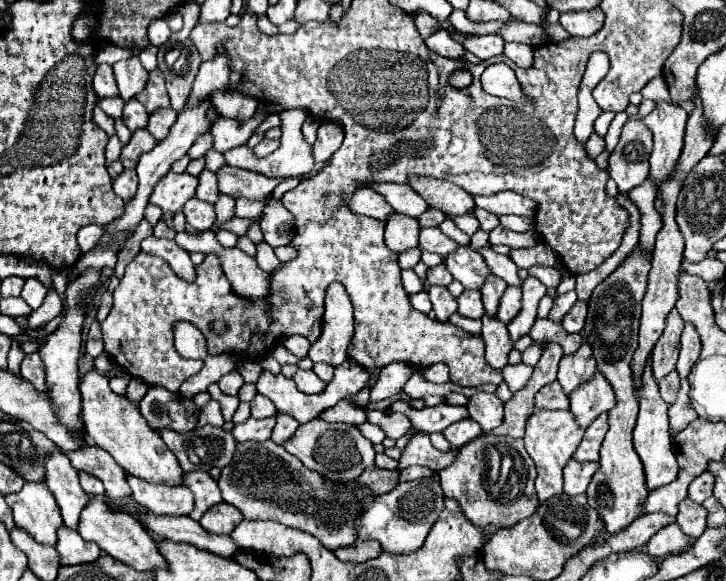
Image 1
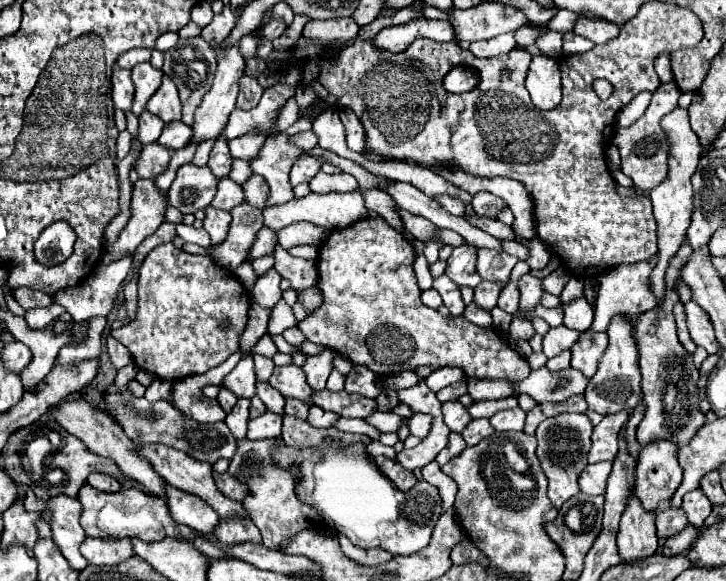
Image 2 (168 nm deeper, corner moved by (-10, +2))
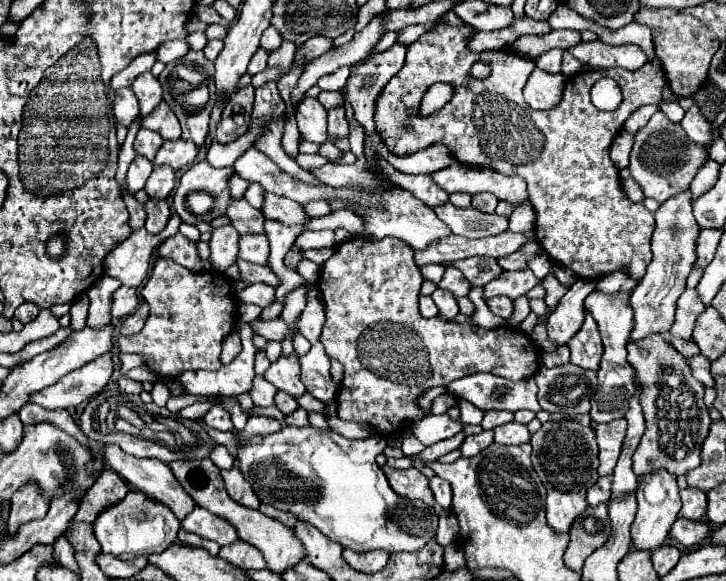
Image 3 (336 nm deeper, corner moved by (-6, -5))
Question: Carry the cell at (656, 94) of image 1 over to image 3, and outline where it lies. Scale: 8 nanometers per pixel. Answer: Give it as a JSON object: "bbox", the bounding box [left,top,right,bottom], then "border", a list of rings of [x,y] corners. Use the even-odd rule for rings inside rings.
{"bbox":[629,110,707,202],"border":[[[657,110],[655,116],[651,116],[651,120],[647,122],[647,126],[643,126],[635,134],[629,172],[633,180],[641,186],[647,198],[665,202],[677,192],[683,192],[689,188],[697,168],[705,162],[705,158],[707,158],[707,152],[701,146],[693,144],[679,124],[673,124],[671,120],[667,120],[667,116],[661,110]],[[677,138],[679,138],[679,146],[677,146]]]}

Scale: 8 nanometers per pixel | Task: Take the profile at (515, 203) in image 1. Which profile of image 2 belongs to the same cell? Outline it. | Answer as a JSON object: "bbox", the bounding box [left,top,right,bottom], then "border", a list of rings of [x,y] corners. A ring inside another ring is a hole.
{"bbox":[473,191,503,217],"border":[[[481,191],[477,195],[473,195],[473,211],[475,213],[483,213],[485,217],[495,217],[499,213],[499,209],[503,207],[503,201],[499,201],[499,197],[495,197],[493,193]]]}

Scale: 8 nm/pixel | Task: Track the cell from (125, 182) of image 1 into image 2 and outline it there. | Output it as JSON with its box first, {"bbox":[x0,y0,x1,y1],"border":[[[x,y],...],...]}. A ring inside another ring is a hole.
{"bbox":[101,179,167,263],"border":[[[139,179],[133,185],[133,199],[131,199],[131,221],[127,223],[127,229],[119,235],[119,241],[105,249],[101,263],[113,263],[119,259],[119,253],[133,253],[137,245],[147,239],[151,233],[157,231],[157,227],[163,223],[167,209],[167,195],[161,193],[161,189],[149,181]]]}

